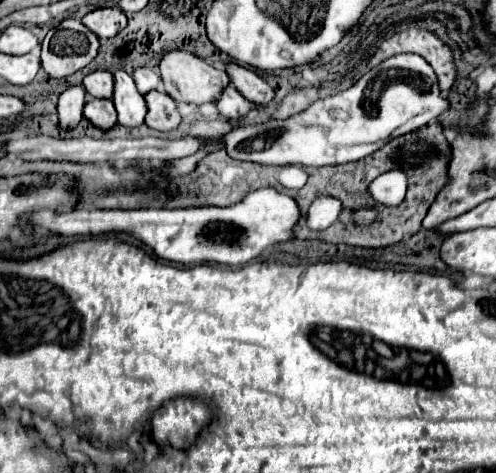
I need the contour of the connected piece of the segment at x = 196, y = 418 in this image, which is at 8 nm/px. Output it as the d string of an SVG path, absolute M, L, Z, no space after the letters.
M174 398L152 416L152 438L160 444L168 442L174 448L186 448L194 442L200 428L210 420L210 410L204 402Z

